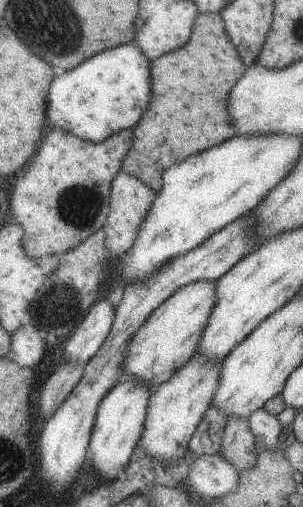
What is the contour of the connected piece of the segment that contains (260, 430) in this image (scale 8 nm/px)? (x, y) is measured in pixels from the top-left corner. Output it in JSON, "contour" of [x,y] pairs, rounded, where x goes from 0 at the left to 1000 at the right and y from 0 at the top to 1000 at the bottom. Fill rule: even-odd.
{"contour":[[[871,803],[842,809],[815,824],[825,844],[842,860],[842,872],[861,888],[871,884],[917,886],[917,864],[931,856],[934,840],[924,838],[914,819],[884,815]]]}

